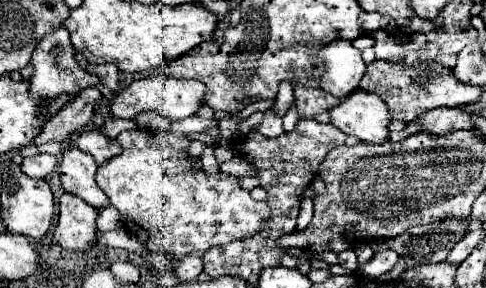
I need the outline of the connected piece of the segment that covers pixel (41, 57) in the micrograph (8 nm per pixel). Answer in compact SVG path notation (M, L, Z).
M65 27L55 29L53 33L49 33L41 39L37 49L33 51L31 65L33 65L33 75L29 79L29 87L31 87L29 93L37 101L41 101L41 111L45 111L47 103L55 101L61 95L77 95L79 91L83 91L87 87L95 87L99 83L97 75L91 75L79 67L79 63L75 59L75 49L69 41L69 33L65 31Z

